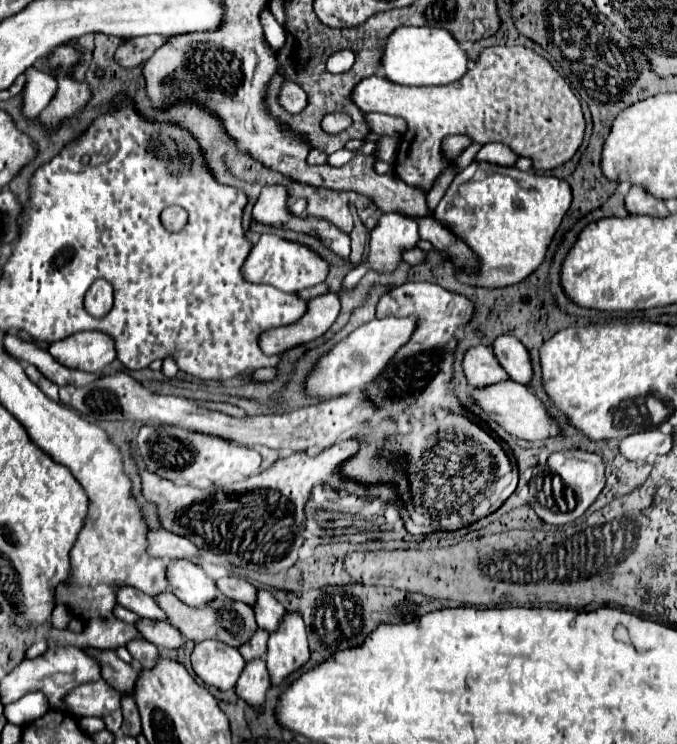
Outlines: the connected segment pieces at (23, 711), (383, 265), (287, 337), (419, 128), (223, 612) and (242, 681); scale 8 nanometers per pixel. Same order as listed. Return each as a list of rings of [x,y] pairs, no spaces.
[[[29,692],[23,698],[19,698],[17,702],[5,706],[5,714],[9,718],[9,723],[17,724],[17,726],[29,726],[37,718],[45,716],[47,710],[49,710],[49,704],[45,696],[39,692],[37,694]]]
[[[397,212],[381,216],[377,228],[373,228],[371,232],[369,260],[345,276],[341,292],[353,290],[371,268],[379,272],[395,270],[397,262],[401,260],[401,250],[413,248],[417,240],[419,240],[418,226],[410,216]]]
[[[327,292],[307,302],[307,312],[293,324],[265,330],[259,334],[259,348],[265,356],[281,354],[297,344],[309,342],[325,334],[341,310],[341,292]]]
[[[489,46],[481,50],[475,64],[467,70],[463,78],[447,86],[395,86],[381,76],[369,76],[361,80],[351,92],[353,104],[361,112],[379,112],[403,118],[407,130],[401,134],[401,144],[395,160],[397,176],[413,188],[429,192],[437,178],[449,168],[451,160],[443,152],[443,138],[453,134],[463,134],[471,138],[471,144],[501,142],[509,146],[517,156],[531,158],[533,170],[553,170],[567,162],[583,140],[585,120],[577,96],[571,92],[569,84],[553,70],[553,66],[539,54],[523,46]]]
[[[161,592],[161,594],[153,596],[153,598],[159,604],[159,608],[167,614],[167,620],[185,638],[195,640],[195,642],[201,642],[201,640],[207,640],[207,638],[215,638],[215,640],[225,642],[227,646],[237,648],[243,642],[247,642],[247,638],[251,638],[251,634],[257,630],[253,608],[247,606],[247,604],[243,604],[243,602],[225,598],[225,596],[217,596],[213,602],[207,604],[207,608],[189,608],[187,604],[183,604],[181,600],[177,600],[171,592]]]
[[[255,658],[255,660],[249,660],[237,680],[237,694],[253,704],[253,706],[261,706],[263,700],[265,700],[265,692],[271,684],[271,678],[269,678],[269,672],[267,672],[267,666],[265,666],[265,660],[263,658]]]

